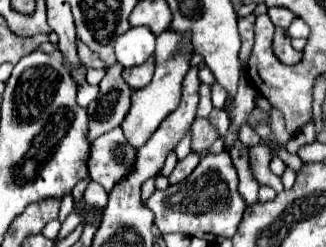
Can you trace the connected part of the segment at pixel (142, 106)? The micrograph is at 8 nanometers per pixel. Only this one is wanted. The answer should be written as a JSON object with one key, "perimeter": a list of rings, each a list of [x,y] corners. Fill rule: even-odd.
{"perimeter":[[[166,30],[164,34],[160,34],[156,38],[156,72],[154,72],[154,78],[148,86],[136,90],[132,94],[132,106],[130,106],[130,112],[126,114],[124,122],[122,122],[122,130],[124,130],[124,136],[128,140],[128,144],[132,148],[140,148],[144,146],[144,142],[148,142],[148,138],[156,132],[156,128],[160,126],[160,122],[180,104],[180,84],[186,76],[186,72],[190,70],[190,58],[192,58],[192,50],[190,50],[190,40],[188,36],[182,36],[176,34],[176,32],[170,32]],[[178,44],[184,44],[180,54],[174,54],[172,52],[176,50]]]}

